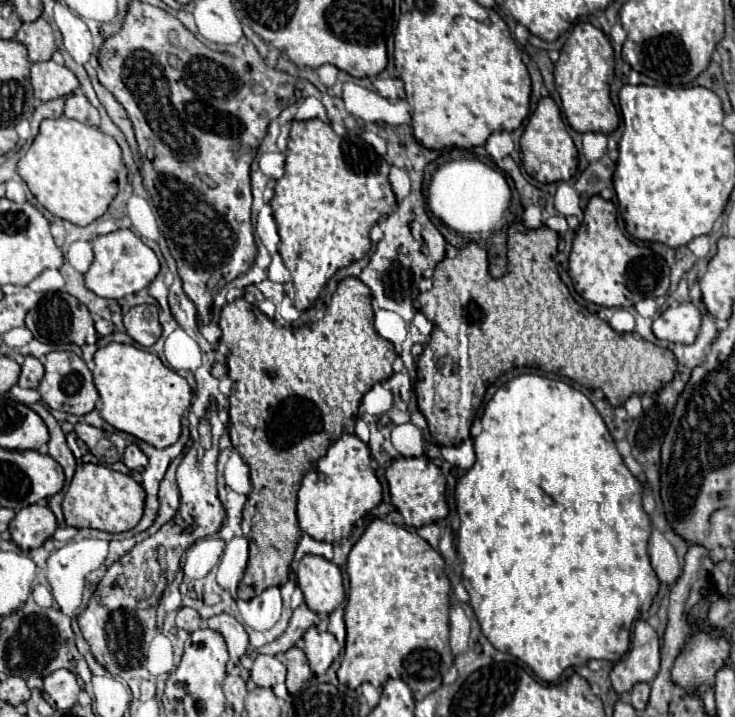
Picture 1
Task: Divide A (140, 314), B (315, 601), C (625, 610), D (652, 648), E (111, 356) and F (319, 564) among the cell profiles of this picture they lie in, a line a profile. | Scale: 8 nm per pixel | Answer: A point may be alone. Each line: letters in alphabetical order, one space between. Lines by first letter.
A
B F
C
D
E

